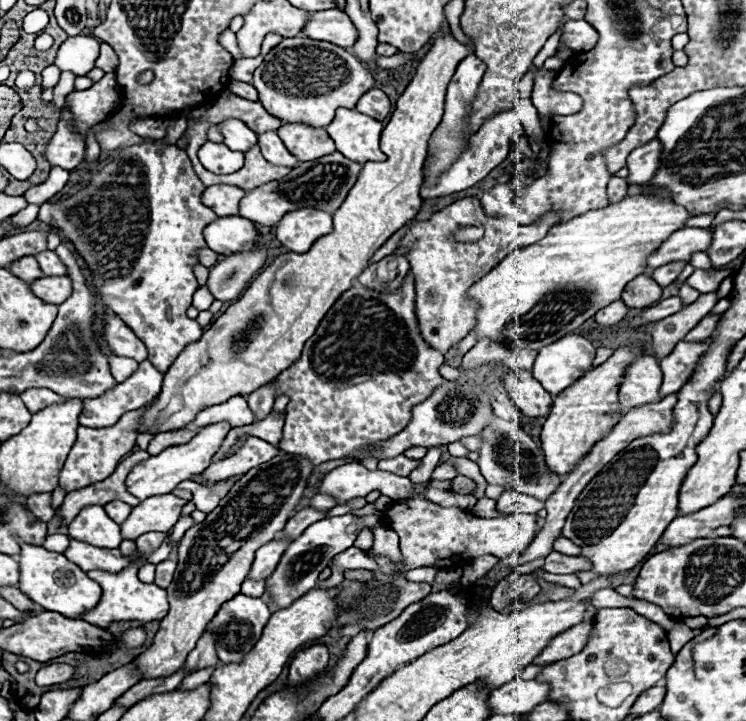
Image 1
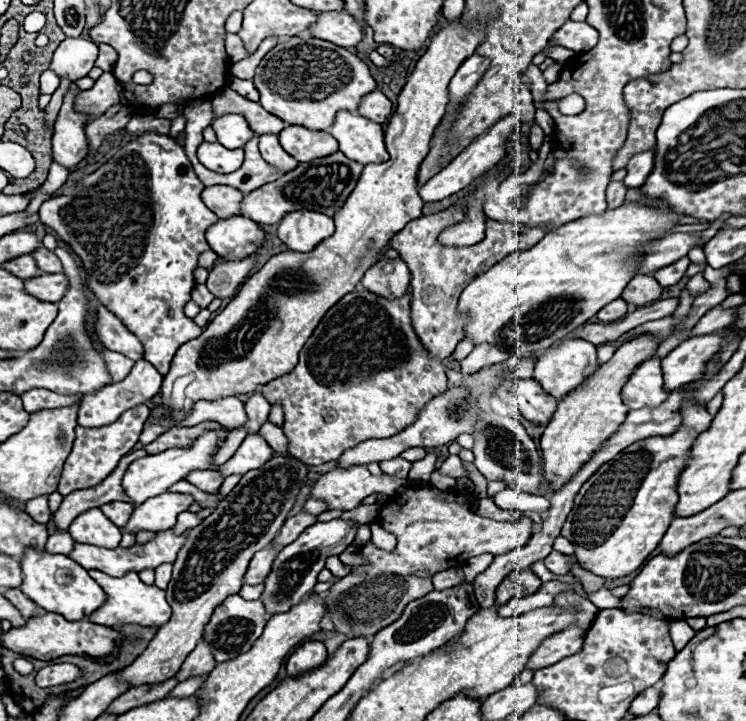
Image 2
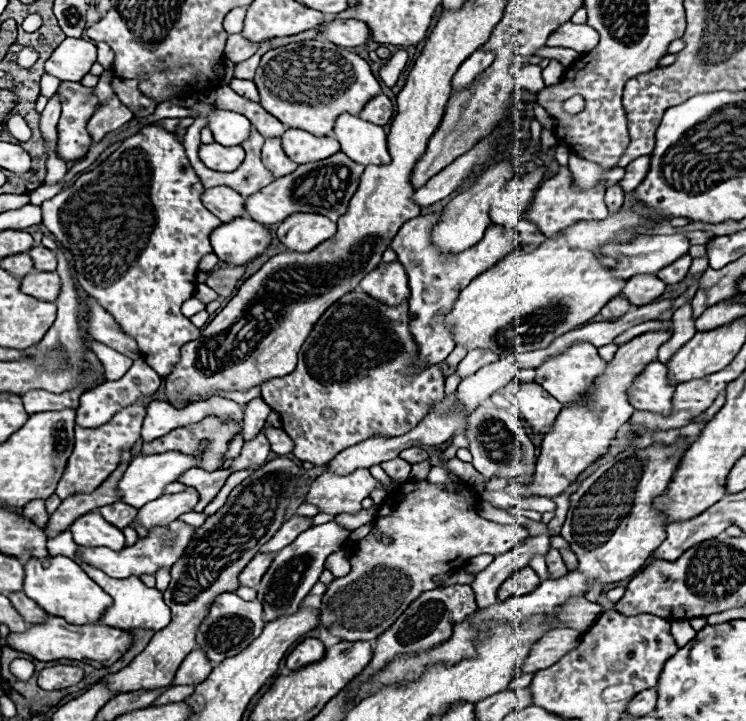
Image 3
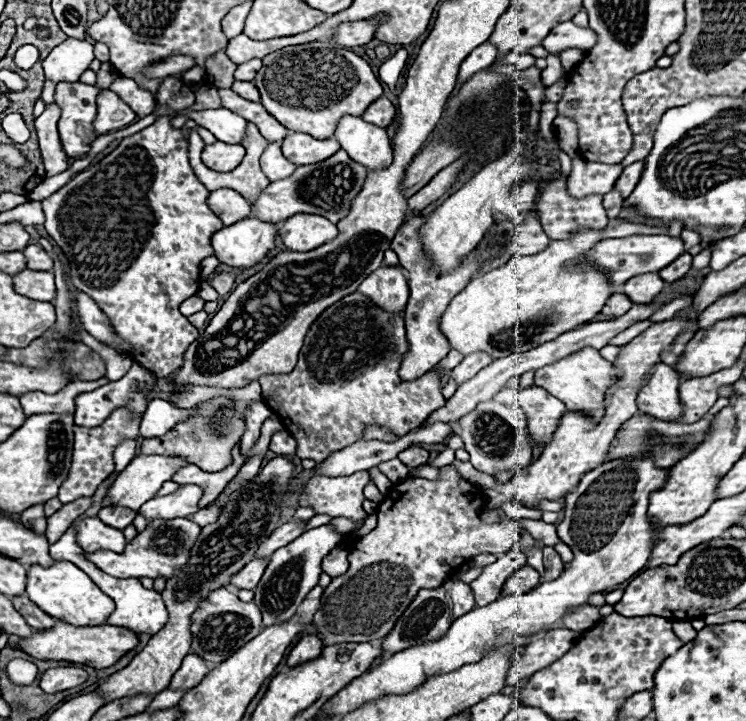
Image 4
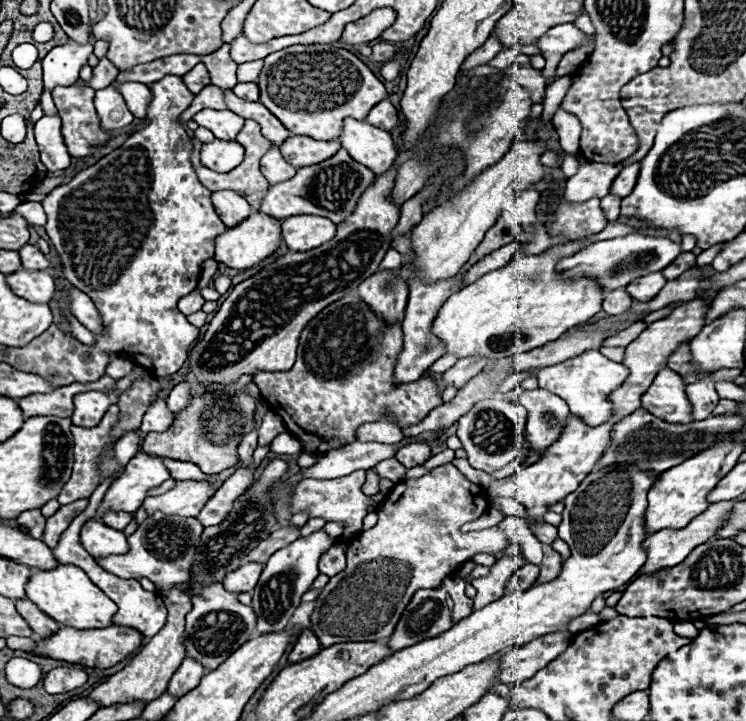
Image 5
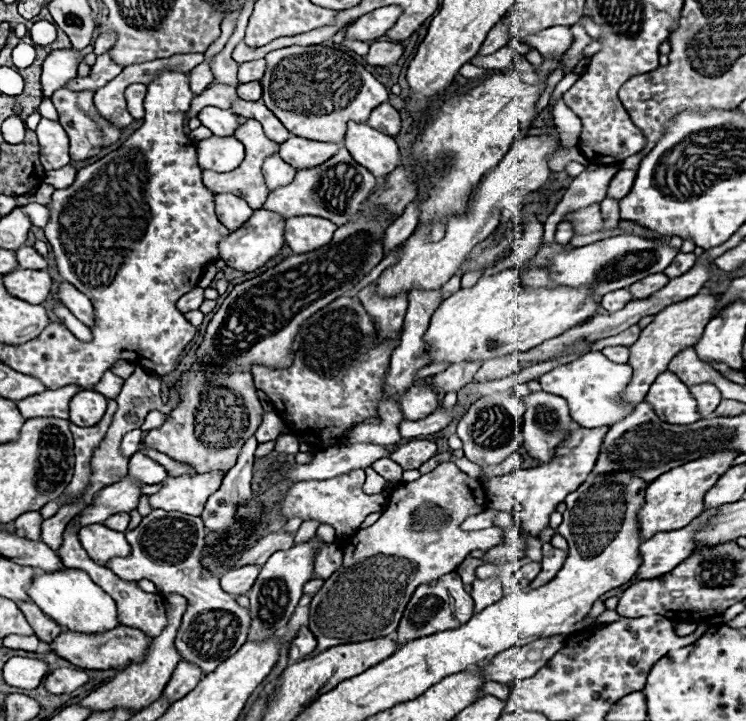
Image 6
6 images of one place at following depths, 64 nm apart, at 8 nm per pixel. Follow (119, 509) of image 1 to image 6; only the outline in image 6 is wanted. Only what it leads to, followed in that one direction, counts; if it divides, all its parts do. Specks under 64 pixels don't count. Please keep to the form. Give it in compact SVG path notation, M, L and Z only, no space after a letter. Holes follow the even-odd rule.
M120 512L120 514L116 514L116 516L110 516L110 518L104 522L106 528L112 528L112 530L116 530L116 532L126 532L128 524L130 524L130 514L126 514L126 512Z

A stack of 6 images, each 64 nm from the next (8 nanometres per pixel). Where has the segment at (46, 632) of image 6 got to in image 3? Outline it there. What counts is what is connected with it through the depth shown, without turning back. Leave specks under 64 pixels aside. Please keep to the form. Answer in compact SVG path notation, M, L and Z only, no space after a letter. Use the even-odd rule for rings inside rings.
M12 592L8 594L8 598L12 600L14 608L20 612L20 616L24 616L28 624L42 624L44 620L48 620L48 614L28 596L24 596L24 592Z

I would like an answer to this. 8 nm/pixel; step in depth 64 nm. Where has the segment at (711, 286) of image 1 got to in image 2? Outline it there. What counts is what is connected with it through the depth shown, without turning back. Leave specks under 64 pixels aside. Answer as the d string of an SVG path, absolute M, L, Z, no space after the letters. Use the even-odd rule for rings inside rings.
M698 272L696 276L692 276L692 278L690 278L690 282L686 284L686 290L688 290L688 292L692 292L692 294L698 294L698 292L706 292L708 288L710 288L710 284L704 280L702 272Z

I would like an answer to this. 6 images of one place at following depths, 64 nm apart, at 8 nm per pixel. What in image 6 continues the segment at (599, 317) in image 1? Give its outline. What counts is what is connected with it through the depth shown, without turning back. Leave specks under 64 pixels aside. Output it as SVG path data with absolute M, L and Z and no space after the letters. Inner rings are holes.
M620 288L620 290L614 290L614 292L608 292L602 296L600 304L602 308L606 308L608 312L616 312L620 308L624 308L624 304L628 304L628 300L634 300L632 292L628 288Z

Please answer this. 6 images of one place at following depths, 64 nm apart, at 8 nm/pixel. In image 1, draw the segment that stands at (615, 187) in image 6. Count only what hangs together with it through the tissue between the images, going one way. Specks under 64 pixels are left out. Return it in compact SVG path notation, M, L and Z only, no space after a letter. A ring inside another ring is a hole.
M652 140L646 146L632 150L632 154L628 156L628 184L644 184L654 176L660 162L660 150L662 146L658 140Z

